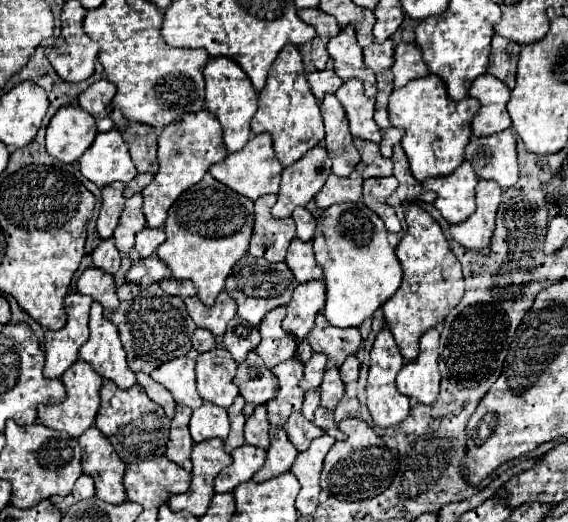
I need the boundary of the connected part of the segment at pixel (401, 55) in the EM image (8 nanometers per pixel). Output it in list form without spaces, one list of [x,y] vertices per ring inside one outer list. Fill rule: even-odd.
[[[404,41],[398,43],[394,59],[396,59],[394,67],[392,67],[394,87],[404,87],[408,81],[418,79],[418,77],[426,77],[430,73],[416,43],[404,43]]]

